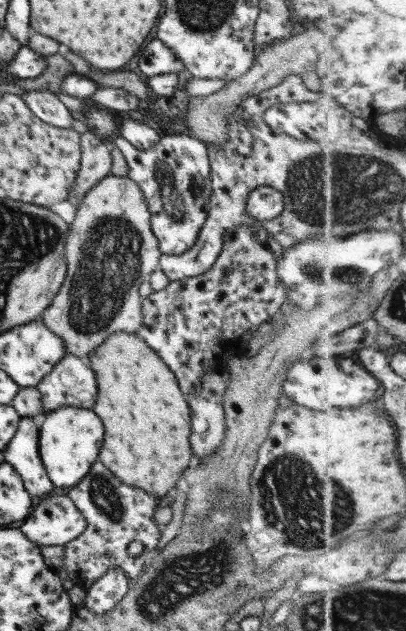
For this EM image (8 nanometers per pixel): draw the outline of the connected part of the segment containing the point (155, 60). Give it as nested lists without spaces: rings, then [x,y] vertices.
[[[151,39],[141,51],[137,67],[148,78],[163,73],[179,73],[183,71],[182,63],[176,58],[175,52],[171,51],[159,39]]]

